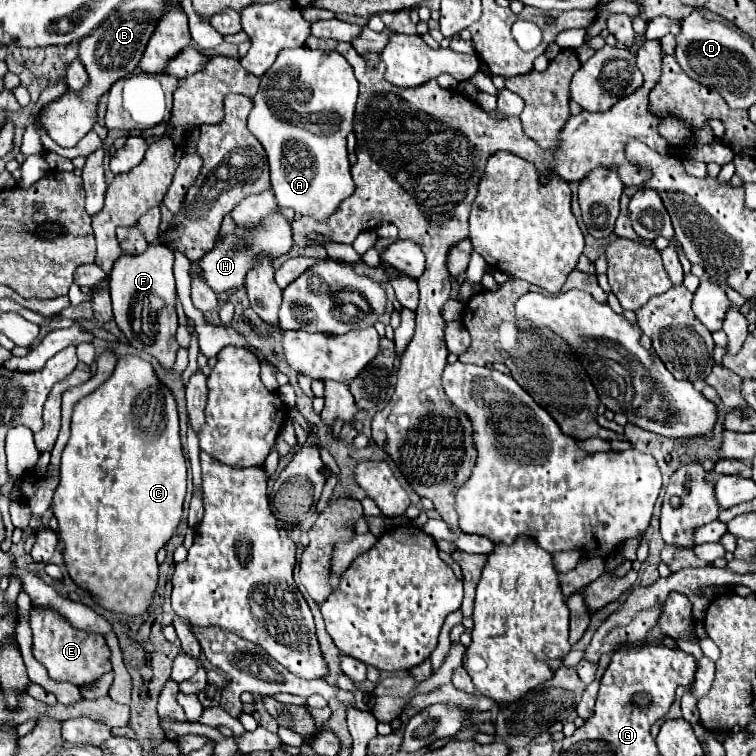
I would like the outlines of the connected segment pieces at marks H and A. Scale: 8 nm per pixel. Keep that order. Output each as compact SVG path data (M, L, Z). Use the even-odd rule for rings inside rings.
M280 212L264 218L264 222L260 222L260 226L252 228L252 230L240 230L240 226L236 226L236 234L226 234L226 236L218 236L216 238L216 246L204 254L204 258L200 258L196 264L200 268L200 278L216 292L226 292L232 288L240 288L244 286L244 278L248 274L248 270L262 262L264 258L276 260L284 254L290 252L292 248L292 228L288 218L284 218Z
M310 48L282 50L272 68L262 76L260 90L252 98L248 130L266 150L272 190L280 206L324 220L354 192L346 136L354 128L356 98L358 82L354 70L336 52ZM286 110L298 114L302 122L290 124L290 118L284 118Z

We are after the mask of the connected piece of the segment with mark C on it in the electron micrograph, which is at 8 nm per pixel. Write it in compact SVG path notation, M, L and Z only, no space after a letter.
M122 356L112 372L112 376L98 386L92 394L84 396L76 406L72 414L72 430L70 430L70 440L62 452L62 468L60 468L60 488L54 494L54 516L58 520L58 536L64 542L64 566L70 574L70 578L86 590L92 600L102 606L104 610L110 610L114 614L126 614L126 616L142 616L156 592L158 586L158 562L156 562L156 552L172 538L174 528L180 522L182 516L182 504L186 496L186 458L182 454L182 444L180 444L180 434L178 434L178 412L176 412L176 402L174 396L168 388L160 384L160 380L154 376L154 370L150 362L138 358L138 356Z

